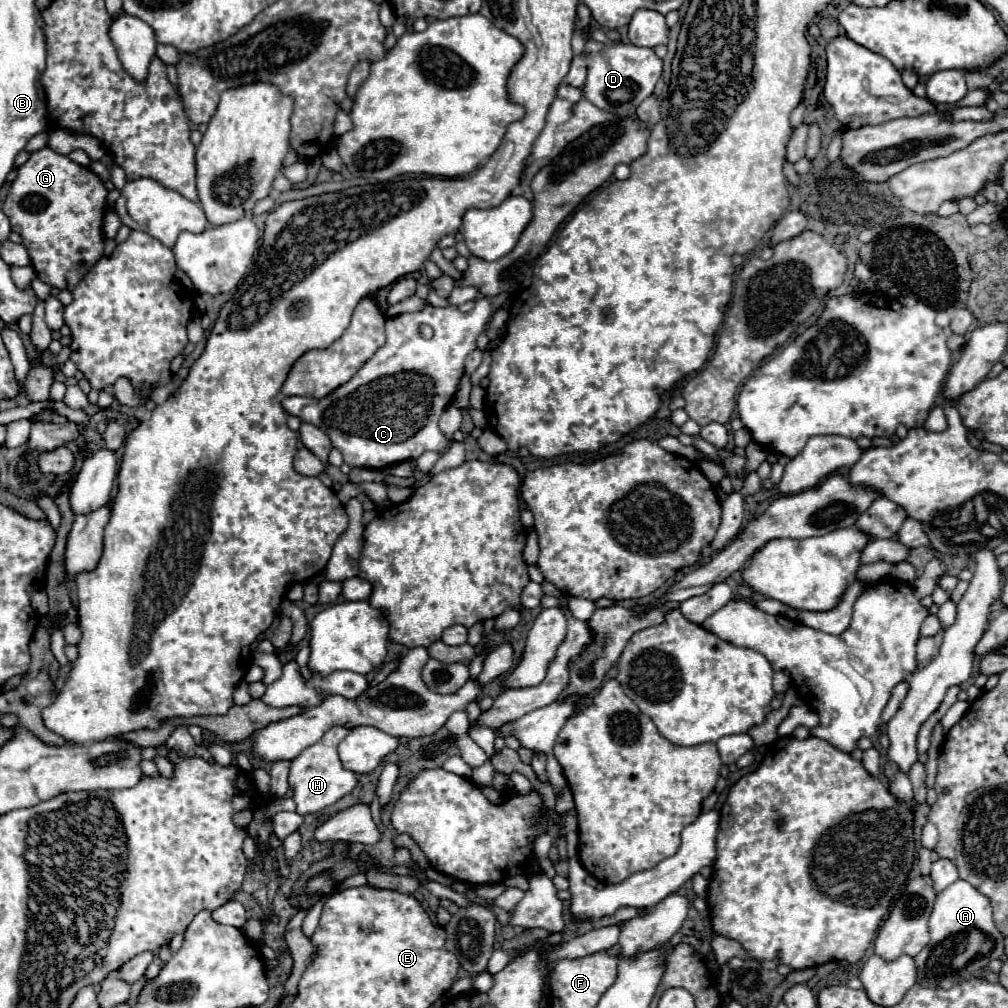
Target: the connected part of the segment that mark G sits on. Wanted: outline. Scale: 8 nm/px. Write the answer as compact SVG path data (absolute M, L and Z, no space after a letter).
M41 148L29 156L19 168L15 182L3 204L3 212L11 222L11 230L23 238L23 244L31 256L37 276L53 288L73 290L85 272L103 256L103 214L105 214L107 190L103 182L89 170L51 148Z

